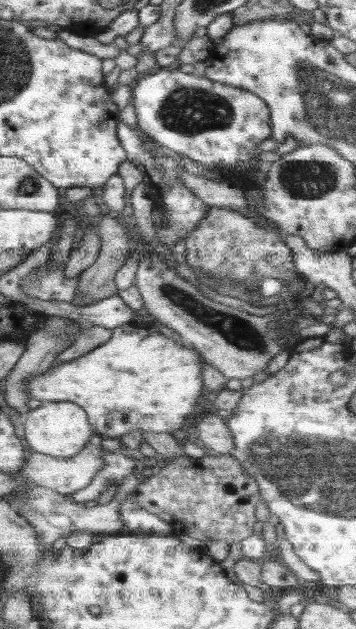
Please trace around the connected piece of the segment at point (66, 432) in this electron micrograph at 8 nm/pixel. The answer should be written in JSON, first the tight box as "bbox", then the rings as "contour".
{"bbox":[23,401,95,458],"contour":[[[51,401],[29,410],[23,418],[24,437],[33,451],[53,458],[71,458],[79,454],[95,434],[86,412],[78,404]]]}

